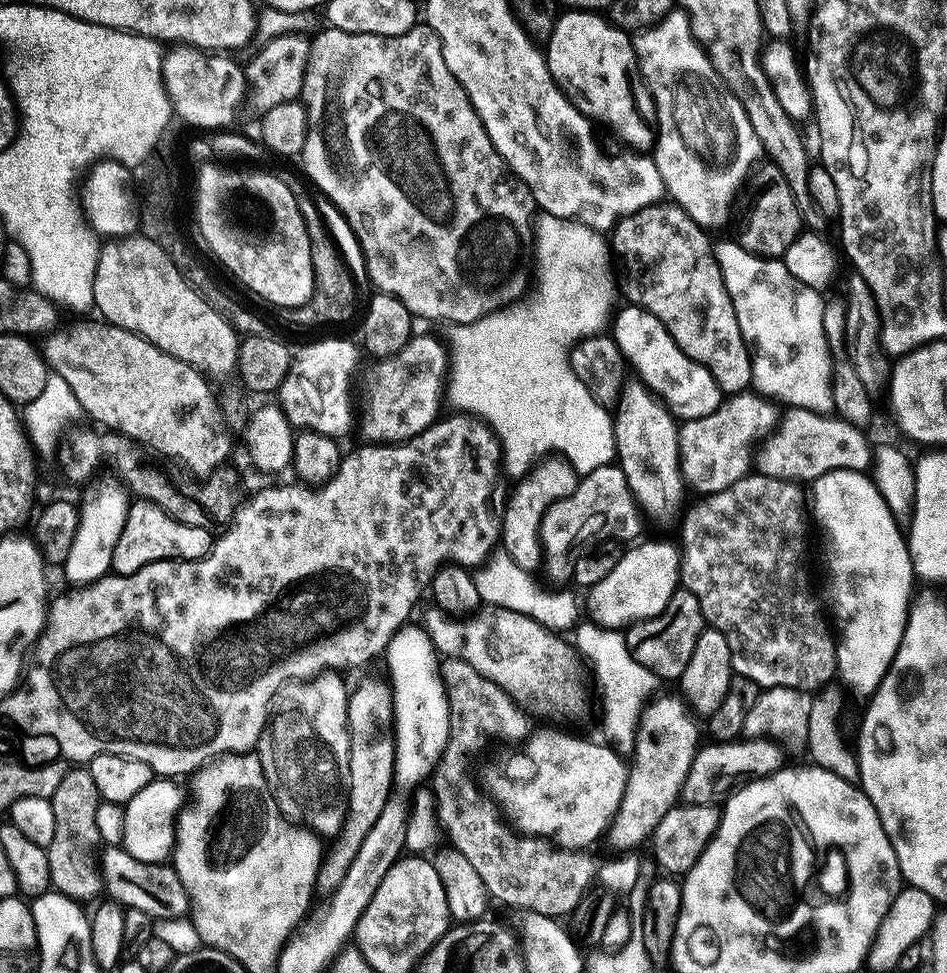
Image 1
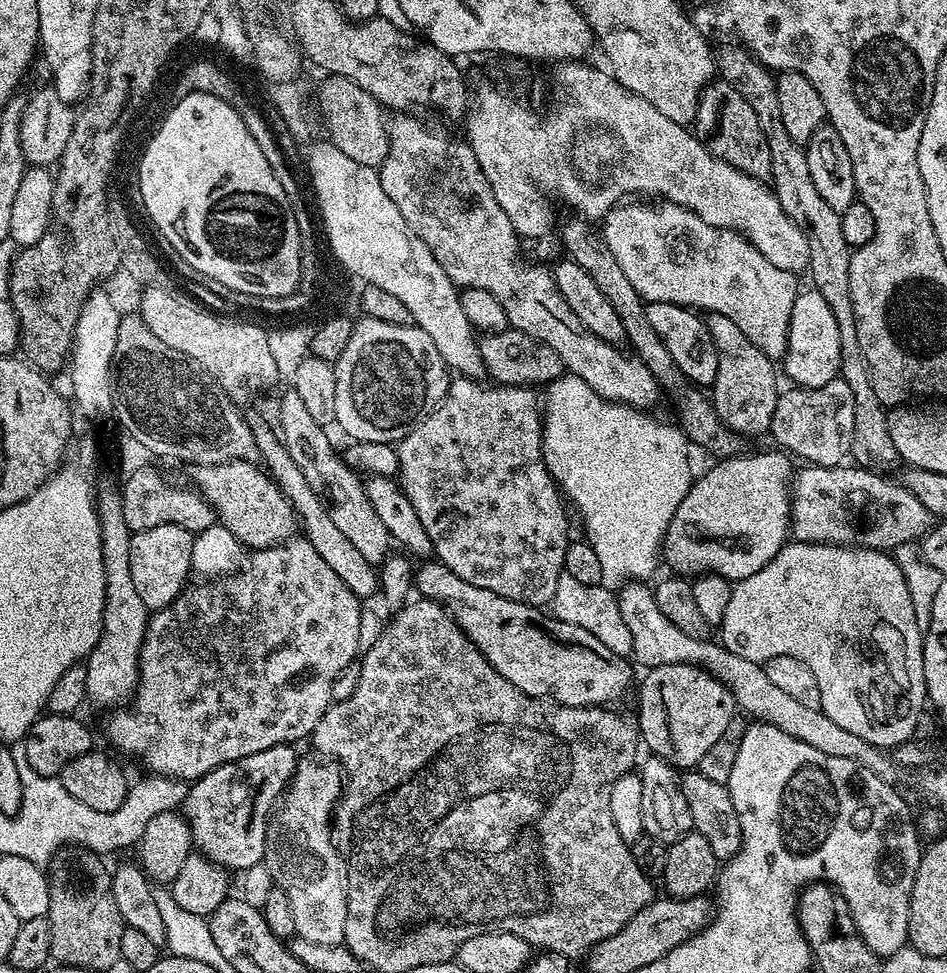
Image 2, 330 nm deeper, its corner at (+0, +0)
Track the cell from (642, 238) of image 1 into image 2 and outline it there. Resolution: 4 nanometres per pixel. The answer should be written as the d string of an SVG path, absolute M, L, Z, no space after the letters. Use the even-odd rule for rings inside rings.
M709 312L706 323L710 330L710 338L714 338L714 350L718 350L718 374L710 386L710 399L718 418L730 430L743 438L760 436L769 431L774 418L774 406L778 406L778 398L782 391L776 385L778 368L770 357L762 354L742 329L726 314Z

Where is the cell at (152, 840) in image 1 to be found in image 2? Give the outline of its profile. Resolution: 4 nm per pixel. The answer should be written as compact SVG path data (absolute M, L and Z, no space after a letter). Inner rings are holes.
M290 744L258 750L258 754L218 766L189 787L182 815L192 831L193 845L203 855L229 870L249 868L263 861L269 820L296 773L296 750Z

